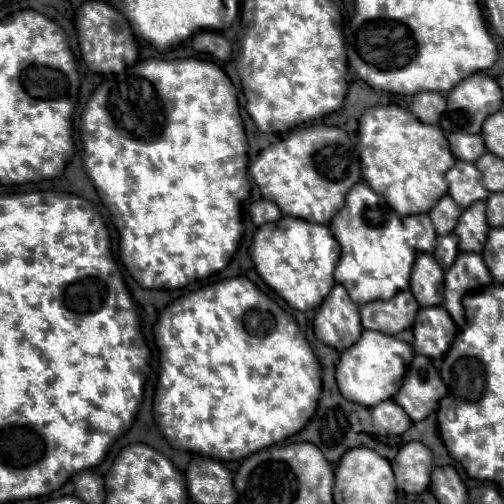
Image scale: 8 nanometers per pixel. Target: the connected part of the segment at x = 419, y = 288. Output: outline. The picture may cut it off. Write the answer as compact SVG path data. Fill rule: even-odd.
M427 252L419 254L411 272L411 292L421 306L435 306L443 302L443 270Z

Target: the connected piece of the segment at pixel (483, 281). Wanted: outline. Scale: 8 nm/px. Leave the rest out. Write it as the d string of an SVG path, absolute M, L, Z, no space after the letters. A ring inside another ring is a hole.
M461 252L453 266L445 272L445 302L443 306L451 312L451 318L459 328L465 328L465 314L461 298L475 288L491 284L491 274L483 264L483 256L475 252Z

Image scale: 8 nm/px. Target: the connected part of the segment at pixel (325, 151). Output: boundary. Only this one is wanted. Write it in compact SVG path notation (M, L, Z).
M325 124L291 130L277 144L261 150L257 160L249 166L249 174L257 182L263 198L275 202L283 214L319 224L331 222L335 212L343 208L349 188L361 180L355 144L345 130Z

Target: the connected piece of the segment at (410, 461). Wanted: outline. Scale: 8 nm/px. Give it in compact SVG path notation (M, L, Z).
M407 442L397 452L395 460L391 462L397 488L407 494L421 494L429 488L429 474L433 466L431 450L421 442Z

